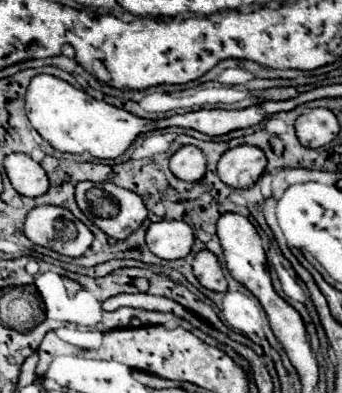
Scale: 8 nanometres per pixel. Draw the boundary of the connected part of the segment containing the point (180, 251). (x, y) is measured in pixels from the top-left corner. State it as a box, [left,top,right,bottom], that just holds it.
[146,221,194,259]

